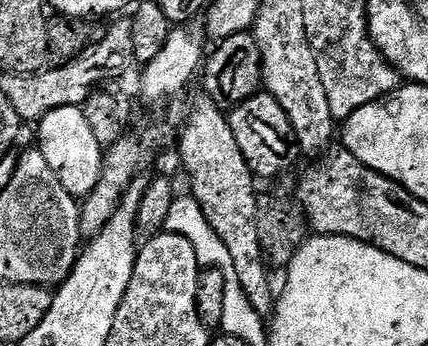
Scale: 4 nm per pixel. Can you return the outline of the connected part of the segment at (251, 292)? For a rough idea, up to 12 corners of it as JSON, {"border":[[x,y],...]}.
{"border":[[206,94],[177,142],[190,195],[270,317],[255,177]]}

